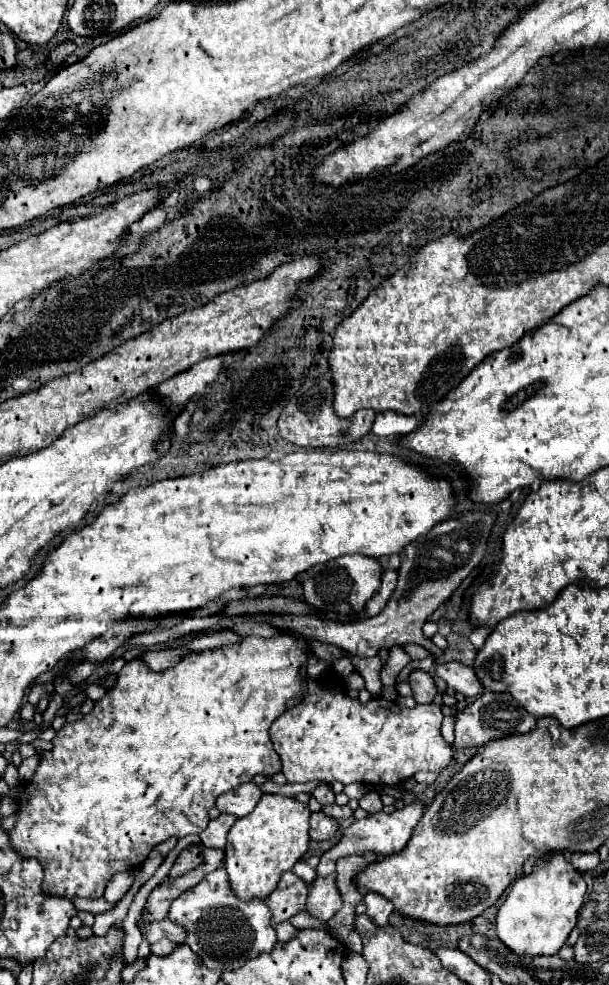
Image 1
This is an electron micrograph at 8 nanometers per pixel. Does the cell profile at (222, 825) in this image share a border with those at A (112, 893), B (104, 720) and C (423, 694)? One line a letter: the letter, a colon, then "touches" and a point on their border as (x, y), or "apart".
A: apart
B: touches (205, 827)
C: apart

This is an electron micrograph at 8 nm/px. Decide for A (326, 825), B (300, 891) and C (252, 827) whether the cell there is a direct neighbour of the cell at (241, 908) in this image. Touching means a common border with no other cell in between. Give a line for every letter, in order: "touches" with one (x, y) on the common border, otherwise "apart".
A: apart
B: touches (270, 912)
C: touches (233, 891)

